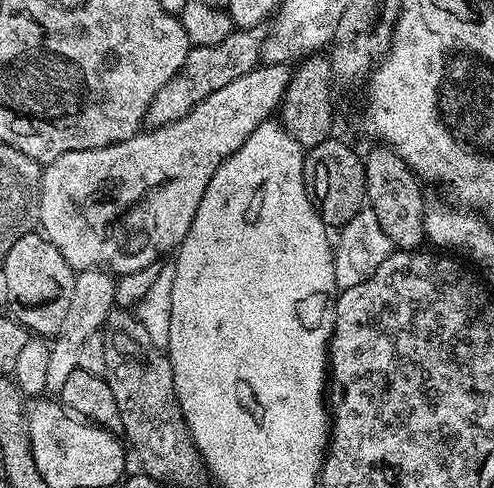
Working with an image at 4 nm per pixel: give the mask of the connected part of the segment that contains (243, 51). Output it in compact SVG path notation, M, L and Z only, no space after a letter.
M234 30L230 38L226 38L226 42L218 42L218 46L189 47L186 62L178 74L174 74L158 94L154 94L144 115L144 124L148 128L161 128L170 122L178 122L178 118L186 118L186 114L190 114L190 110L194 110L194 106L214 90L222 90L222 86L234 82L234 78L242 78L242 74L252 71L261 63L261 37L256 35L252 30Z

